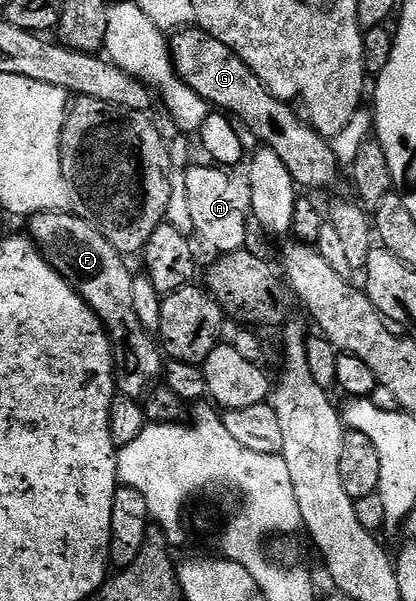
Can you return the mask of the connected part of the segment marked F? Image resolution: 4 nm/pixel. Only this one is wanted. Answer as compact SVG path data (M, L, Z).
M39 211L27 220L27 234L40 248L45 259L64 276L76 292L94 309L108 330L112 343L112 361L116 364L116 389L119 394L139 400L161 378L165 370L162 348L157 336L142 329L134 313L133 272L128 272L125 256L98 233L85 219L68 211Z

